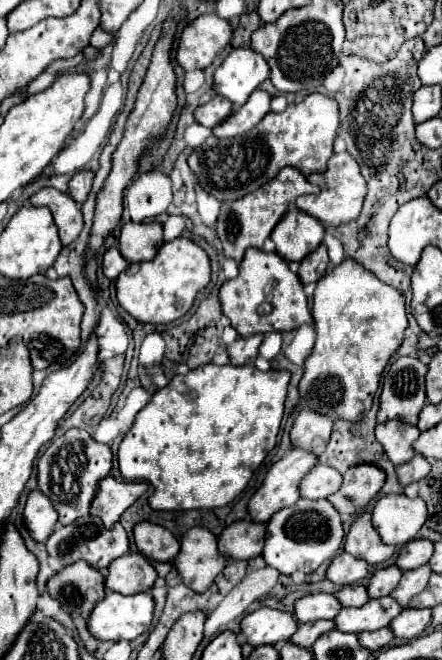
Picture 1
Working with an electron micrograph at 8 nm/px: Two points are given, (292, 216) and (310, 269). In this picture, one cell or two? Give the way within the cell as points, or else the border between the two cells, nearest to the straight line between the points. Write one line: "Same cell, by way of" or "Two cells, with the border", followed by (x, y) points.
Two cells, with the border (301, 263), (301, 260), (303, 260), (305, 256), (308, 256), (311, 252), (314, 252), (323, 243)

